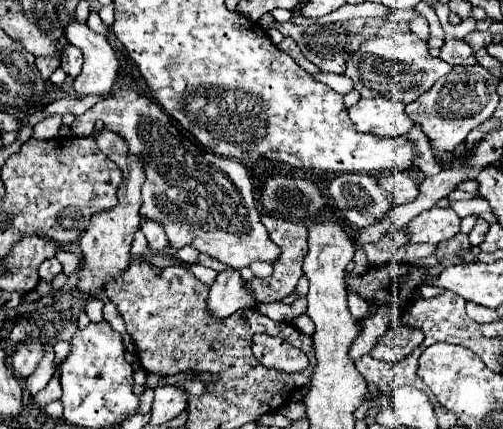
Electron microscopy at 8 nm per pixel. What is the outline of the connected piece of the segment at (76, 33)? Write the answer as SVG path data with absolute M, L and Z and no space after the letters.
M72 20L72 24L66 28L66 36L70 44L80 48L84 54L82 74L74 80L76 96L108 96L120 64L108 38L92 32L86 24L76 20Z

